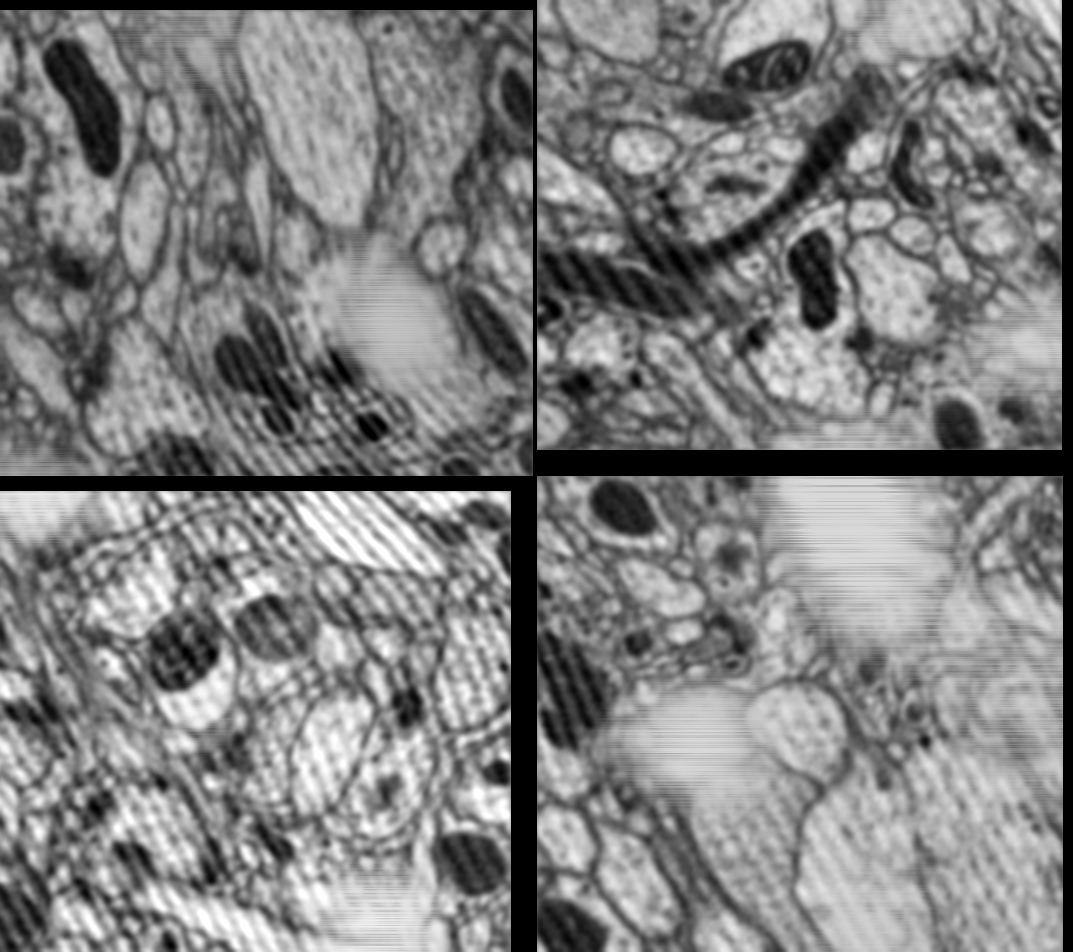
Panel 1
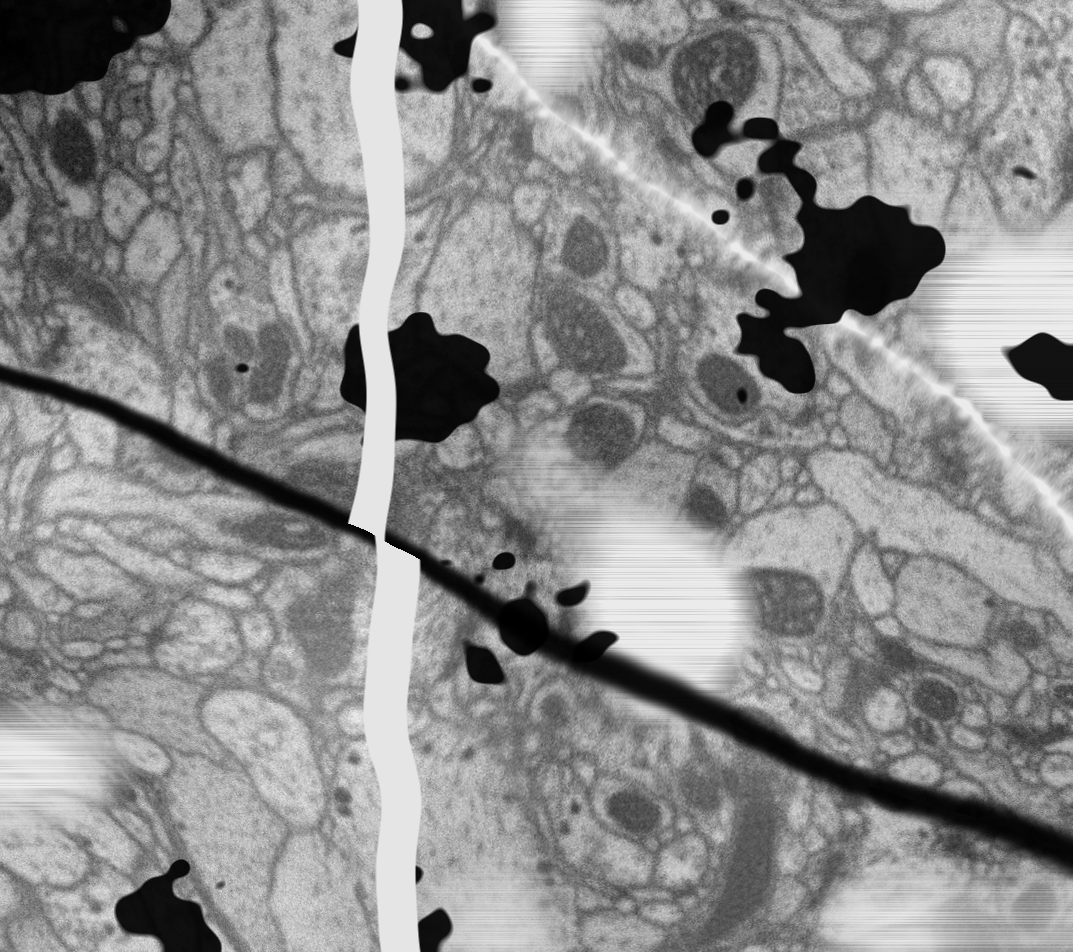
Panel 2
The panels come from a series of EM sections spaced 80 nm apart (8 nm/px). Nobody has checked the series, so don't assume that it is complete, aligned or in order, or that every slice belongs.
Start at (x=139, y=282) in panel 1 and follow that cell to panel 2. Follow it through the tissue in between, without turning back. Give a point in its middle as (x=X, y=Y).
(x=124, y=199)

